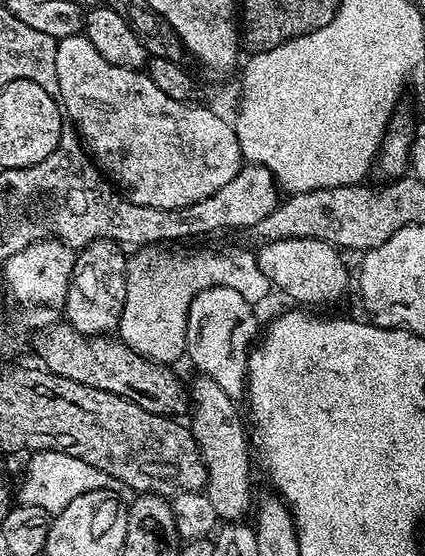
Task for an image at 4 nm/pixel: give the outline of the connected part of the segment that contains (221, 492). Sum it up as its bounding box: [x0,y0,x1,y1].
[189,374,253,522]

